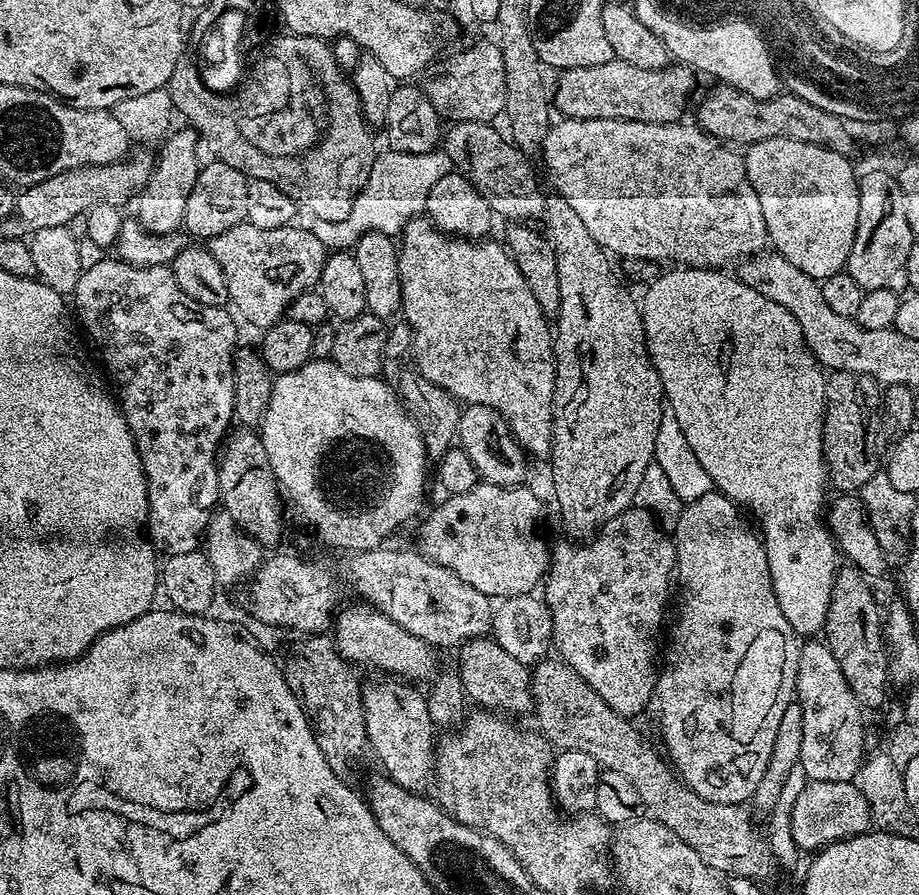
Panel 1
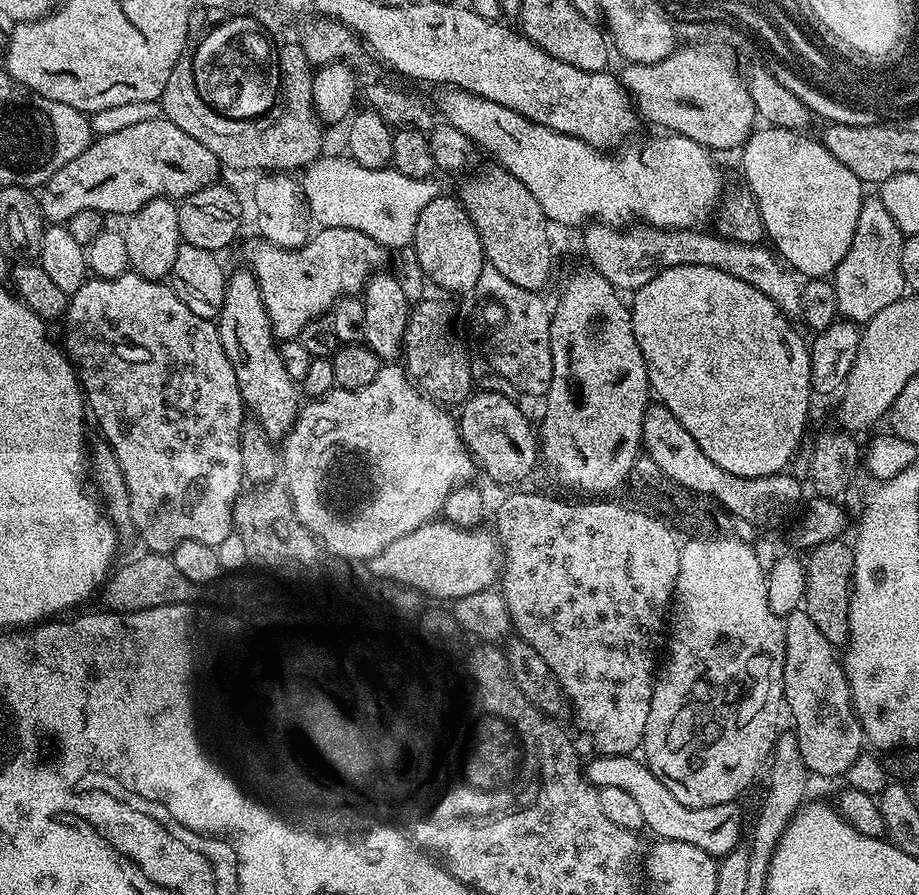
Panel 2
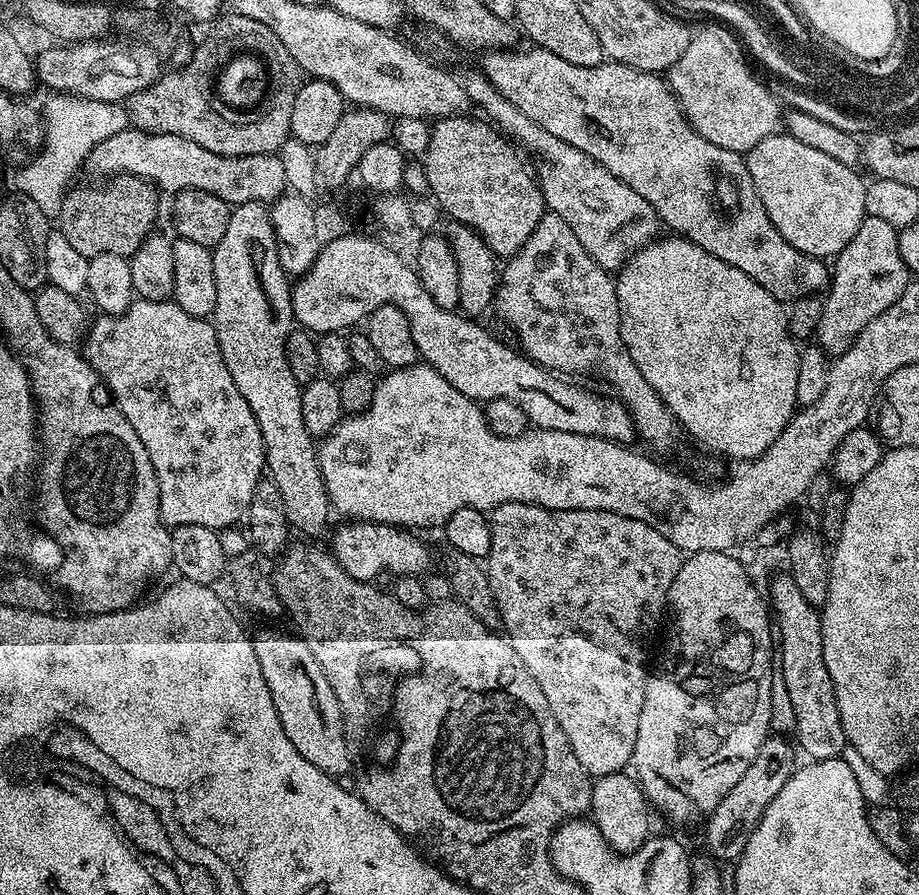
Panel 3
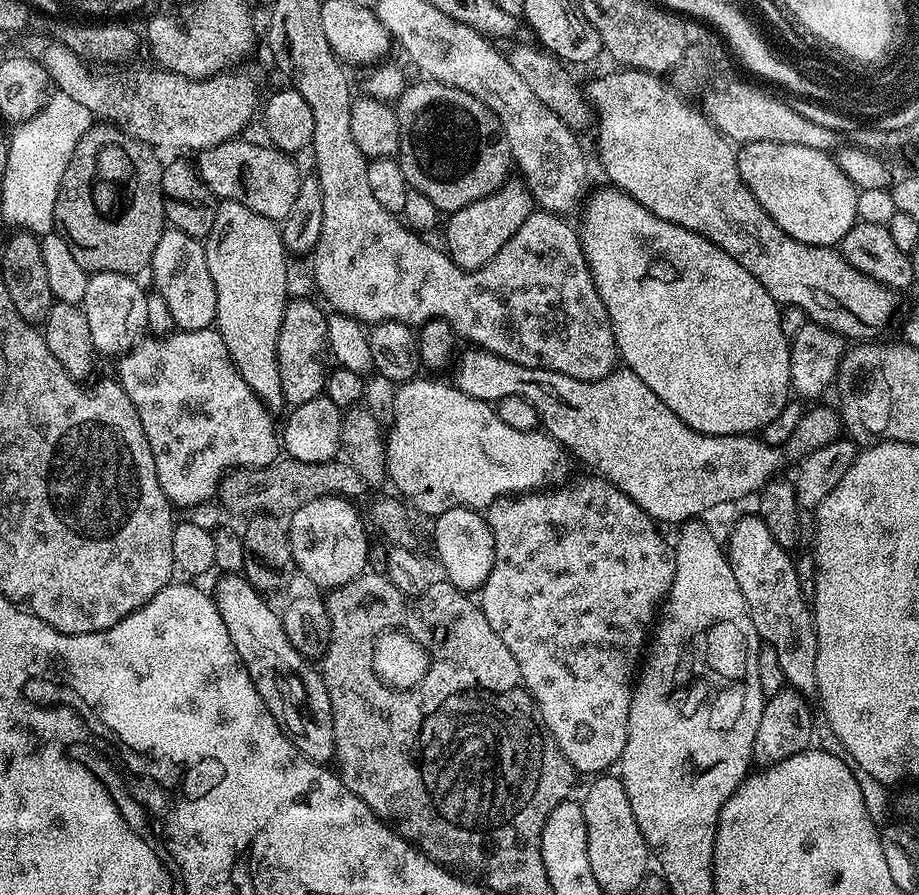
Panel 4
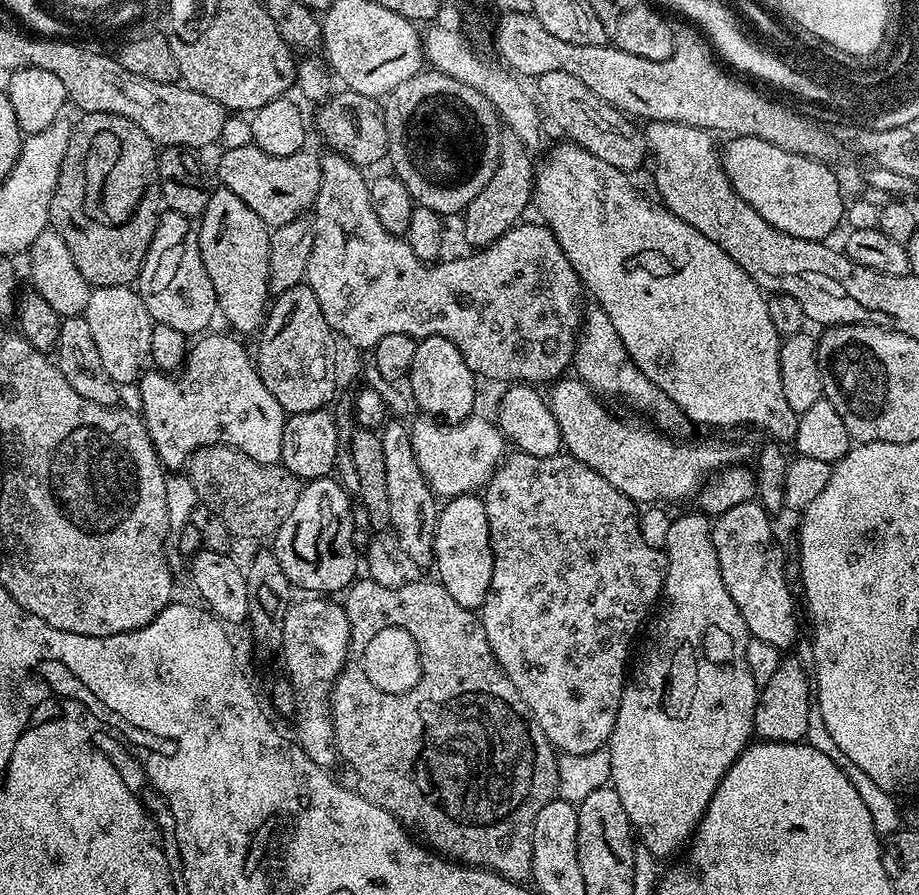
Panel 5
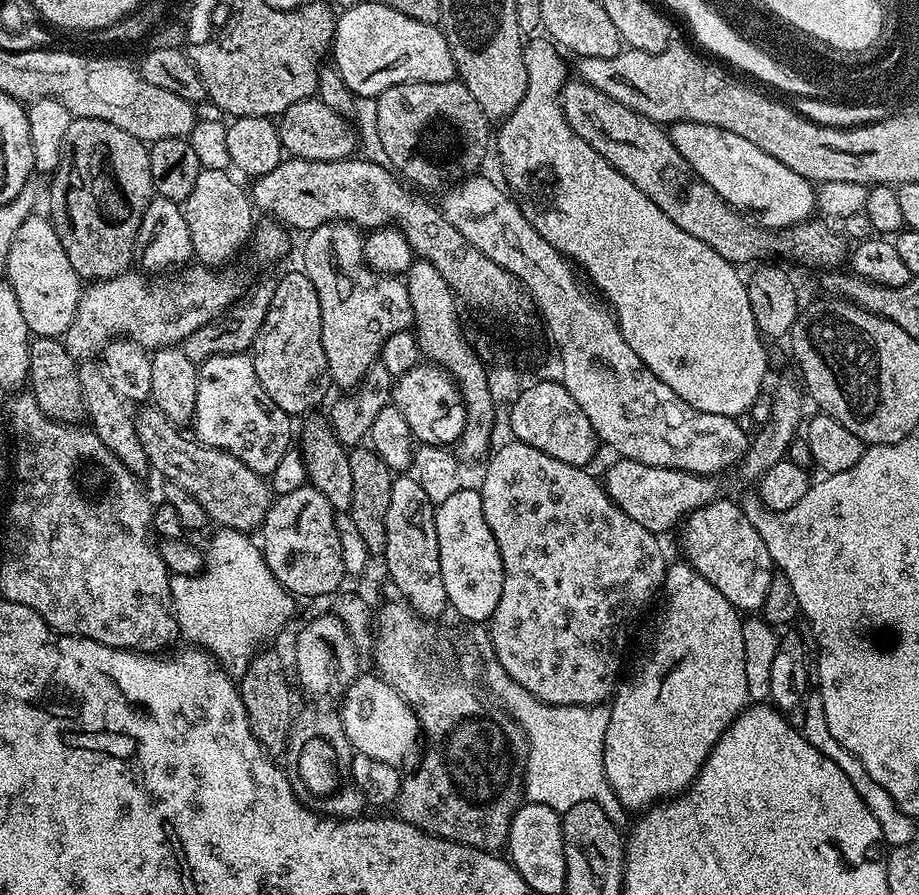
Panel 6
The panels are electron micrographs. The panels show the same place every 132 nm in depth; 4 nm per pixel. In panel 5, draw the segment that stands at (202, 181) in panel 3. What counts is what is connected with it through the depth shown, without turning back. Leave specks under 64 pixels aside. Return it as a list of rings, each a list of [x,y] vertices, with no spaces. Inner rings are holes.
[[[248,144],[220,152],[220,181],[226,190],[238,194],[269,229],[282,226],[305,215],[315,205],[320,185],[320,156],[301,150],[288,157],[267,156],[258,147]]]

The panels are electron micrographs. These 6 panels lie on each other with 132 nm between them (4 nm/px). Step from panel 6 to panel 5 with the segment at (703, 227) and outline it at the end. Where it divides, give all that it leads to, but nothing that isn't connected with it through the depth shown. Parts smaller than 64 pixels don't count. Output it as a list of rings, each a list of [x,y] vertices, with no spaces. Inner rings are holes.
[[[550,70],[550,74],[539,76],[535,84],[537,90],[540,91],[538,100],[546,113],[547,119],[549,116],[568,135],[565,137],[571,143],[578,144],[590,154],[594,154],[594,158],[602,158],[602,162],[610,162],[610,166],[614,166],[625,174],[632,174],[632,171],[643,160],[645,163],[646,152],[642,147],[641,133],[638,131],[638,128],[636,132],[635,126],[632,125],[635,123],[625,113],[620,112],[617,108],[610,107],[606,102],[602,102],[602,98],[598,98],[598,94],[594,94],[594,90],[589,90],[587,86],[582,86],[582,82],[578,82],[578,78],[574,78],[570,74],[562,74],[558,70]]]

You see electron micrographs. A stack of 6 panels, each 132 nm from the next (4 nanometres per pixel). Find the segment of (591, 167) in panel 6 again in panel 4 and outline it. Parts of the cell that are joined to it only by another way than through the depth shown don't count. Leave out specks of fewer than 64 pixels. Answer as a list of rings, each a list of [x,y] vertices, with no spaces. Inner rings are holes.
[[[607,187],[592,204],[592,232],[586,230],[580,232],[580,245],[584,248],[584,257],[590,266],[594,286],[602,298],[602,306],[606,306],[606,314],[610,314],[610,326],[614,330],[616,350],[623,367],[638,374],[638,378],[642,378],[642,382],[646,382],[646,386],[650,386],[650,390],[654,390],[654,394],[658,394],[658,398],[662,398],[662,402],[666,402],[666,406],[670,406],[670,410],[674,410],[674,414],[678,414],[678,418],[686,422],[686,426],[702,434],[747,436],[759,433],[767,424],[774,422],[778,414],[782,414],[792,392],[790,378],[792,350],[790,337],[782,334],[781,305],[777,304],[774,298],[770,298],[770,294],[762,290],[762,282],[758,282],[758,278],[754,278],[750,270],[738,266],[738,262],[734,262],[734,258],[730,258],[726,250],[674,222],[658,218],[650,210],[646,210],[646,206],[642,206],[619,188]]]

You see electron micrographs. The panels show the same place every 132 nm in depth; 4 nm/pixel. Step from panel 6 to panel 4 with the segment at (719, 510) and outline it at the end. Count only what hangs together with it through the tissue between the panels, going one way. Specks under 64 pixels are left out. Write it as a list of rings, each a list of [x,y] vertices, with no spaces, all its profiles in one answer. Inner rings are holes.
[[[759,515],[744,516],[732,528],[726,540],[726,555],[738,581],[738,590],[746,598],[750,618],[758,630],[761,641],[774,648],[779,675],[788,679],[787,687],[805,698],[817,695],[818,673],[814,662],[818,654],[816,617],[810,600],[804,597],[796,564],[791,560],[789,549],[774,542],[774,534]]]

